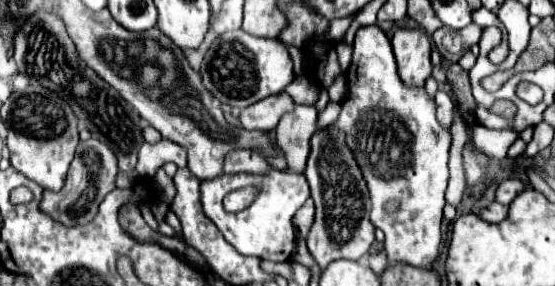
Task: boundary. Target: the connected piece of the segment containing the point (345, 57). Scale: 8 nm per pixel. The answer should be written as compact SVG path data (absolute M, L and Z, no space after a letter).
M338 43L336 45L336 51L338 51L338 59L340 59L340 67L346 71L350 66L352 60L352 49L346 47L344 43Z

